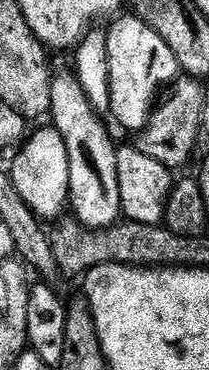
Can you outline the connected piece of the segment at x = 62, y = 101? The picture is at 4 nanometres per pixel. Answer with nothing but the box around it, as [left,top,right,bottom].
[49,76,122,230]

